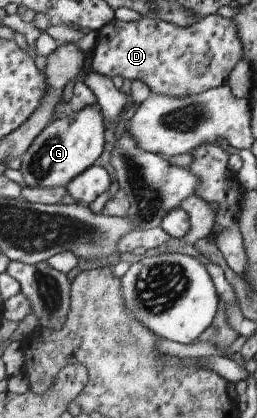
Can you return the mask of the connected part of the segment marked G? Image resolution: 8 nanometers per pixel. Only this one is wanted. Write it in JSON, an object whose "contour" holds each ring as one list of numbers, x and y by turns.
{"contour":[[97,104,83,107,77,112,51,120,37,134,29,148,20,156,19,172,24,186,29,188,65,187,77,174,87,170,99,158,103,148,103,118]]}

